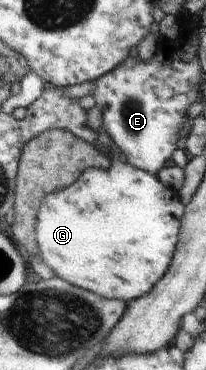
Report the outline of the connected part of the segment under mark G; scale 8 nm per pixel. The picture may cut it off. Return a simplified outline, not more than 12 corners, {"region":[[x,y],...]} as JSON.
{"region":[[113,156],[45,196],[39,256],[128,303],[165,276],[178,191]]}

